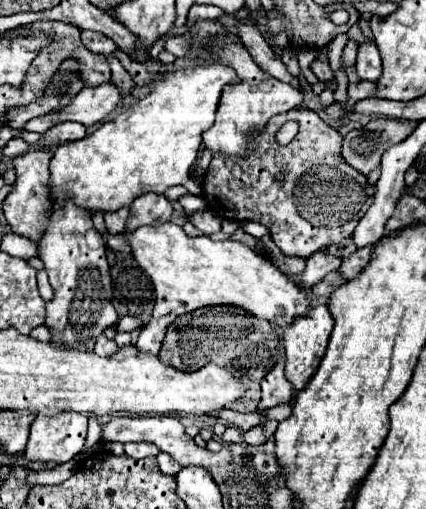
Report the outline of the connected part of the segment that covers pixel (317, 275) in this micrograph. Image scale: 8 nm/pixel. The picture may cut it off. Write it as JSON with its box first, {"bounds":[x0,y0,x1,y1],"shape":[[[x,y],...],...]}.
{"bounds":[301,250,341,290],"shape":[[[317,250],[307,258],[307,266],[301,274],[301,286],[311,290],[313,284],[317,284],[323,276],[327,276],[333,270],[339,270],[341,266],[341,258],[333,256],[333,254],[325,254],[325,250]]]}

